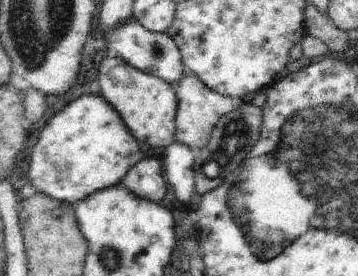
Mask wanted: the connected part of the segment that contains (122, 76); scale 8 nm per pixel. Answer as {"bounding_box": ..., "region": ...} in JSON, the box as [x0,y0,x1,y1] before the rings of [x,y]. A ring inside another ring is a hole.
{"bounding_box":[100,55,180,148],"region":[[[121,55],[103,61],[100,80],[102,95],[123,114],[127,125],[141,143],[168,148],[176,141],[180,108],[178,85],[137,69]]]}

